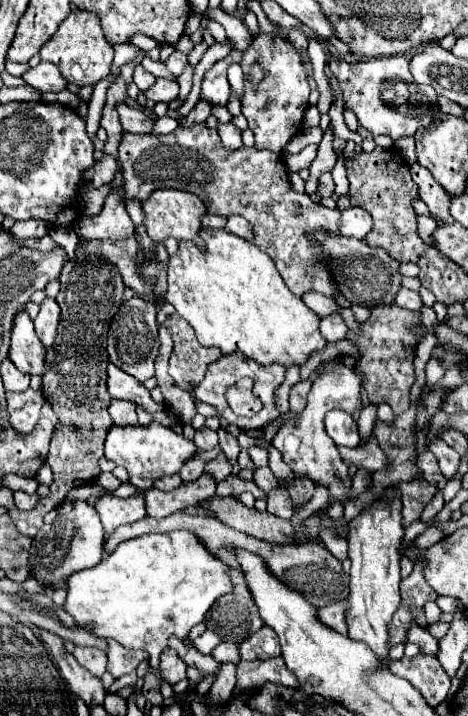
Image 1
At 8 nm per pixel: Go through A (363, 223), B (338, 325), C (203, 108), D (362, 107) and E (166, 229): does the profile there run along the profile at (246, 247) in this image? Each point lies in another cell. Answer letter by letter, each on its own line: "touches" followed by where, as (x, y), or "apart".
A: apart
B: touches (320, 332)
C: apart
D: apart
E: touches (195, 243)

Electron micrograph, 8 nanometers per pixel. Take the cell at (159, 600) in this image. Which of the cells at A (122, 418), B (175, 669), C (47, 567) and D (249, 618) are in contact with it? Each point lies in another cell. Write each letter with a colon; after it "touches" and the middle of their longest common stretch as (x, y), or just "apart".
A: apart
B: touches (160, 672)
C: touches (83, 569)
D: touches (221, 596)

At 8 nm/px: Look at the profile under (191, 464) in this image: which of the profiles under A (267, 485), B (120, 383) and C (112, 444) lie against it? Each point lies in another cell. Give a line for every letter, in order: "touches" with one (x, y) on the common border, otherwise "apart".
A: apart
B: apart
C: touches (185, 460)

